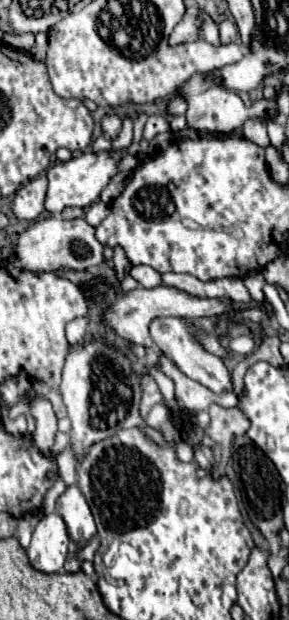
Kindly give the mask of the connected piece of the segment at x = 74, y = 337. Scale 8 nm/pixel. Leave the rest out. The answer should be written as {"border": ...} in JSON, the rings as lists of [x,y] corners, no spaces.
{"border":[[[80,317],[80,319],[72,321],[72,323],[68,323],[68,327],[66,327],[66,337],[68,337],[68,341],[70,341],[70,343],[78,343],[78,341],[84,337],[86,327],[88,327],[88,317]]]}

